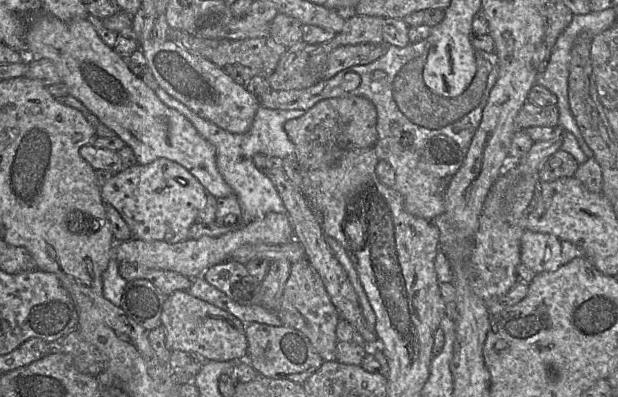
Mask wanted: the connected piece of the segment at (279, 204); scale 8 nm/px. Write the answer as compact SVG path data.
M160 86L155 91L158 98L168 107L185 116L198 133L214 145L216 149L216 165L225 182L233 189L241 207L243 223L263 218L269 212L286 213L283 201L270 177L259 171L253 162L253 156L262 153L272 158L283 159L295 153L295 146L289 139L284 124L286 121L301 117L306 111L302 109L281 110L259 106L250 129L241 134L226 131L208 121L177 99L170 96Z

